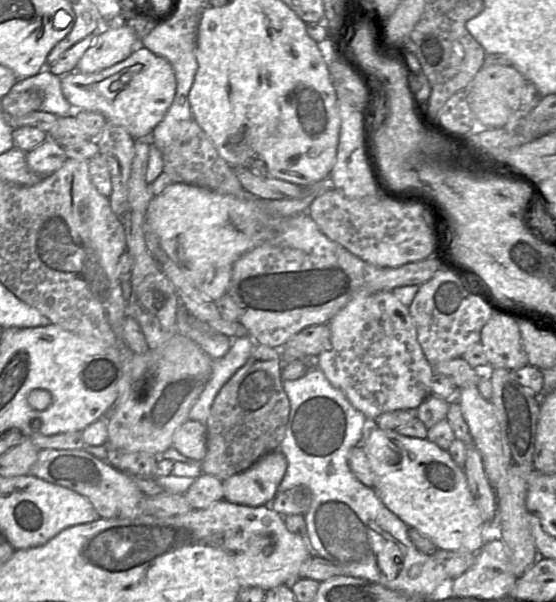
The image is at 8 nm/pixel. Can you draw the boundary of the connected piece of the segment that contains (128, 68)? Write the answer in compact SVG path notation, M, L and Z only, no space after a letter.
M142 42L128 58L107 69L91 74L73 71L61 77L63 96L76 110L100 113L107 121L127 130L134 139L150 139L153 129L172 104L176 86L175 72L170 62L148 50Z

